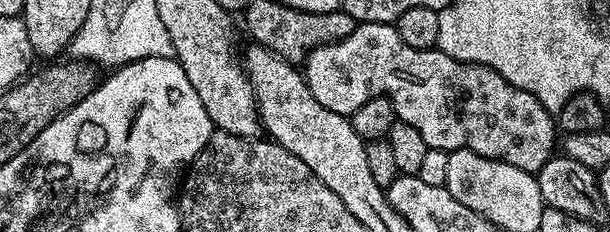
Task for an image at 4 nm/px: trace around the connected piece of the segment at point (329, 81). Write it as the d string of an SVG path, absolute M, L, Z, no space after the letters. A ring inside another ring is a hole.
M366 21L357 24L348 35L341 38L340 41L332 41L329 45L319 45L316 49L311 49L303 58L302 72L304 81L310 87L310 91L314 95L314 99L318 99L318 103L322 103L322 107L330 107L330 111L335 113L343 113L350 115L354 111L358 111L358 107L362 107L362 103L366 103L374 95L383 95L390 99L390 103L394 107L397 118L406 123L410 123L410 127L414 127L418 131L418 135L422 135L422 139L426 139L429 149L443 149L451 151L454 149L469 149L478 155L482 155L486 159L494 159L502 163L510 163L514 167L518 167L522 171L533 175L540 172L540 168L554 156L552 143L558 137L558 125L554 120L553 114L549 113L546 107L542 107L540 103L532 95L526 91L522 91L518 87L514 87L510 83L506 83L506 79L502 79L502 75L498 75L496 71L486 67L485 65L471 65L465 61L454 59L450 55L446 55L438 48L415 49L406 43L402 43L402 39L398 35L395 24L385 23L382 21Z

